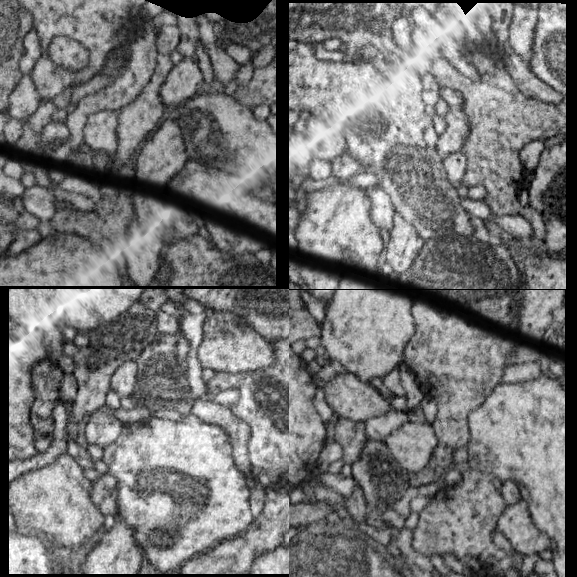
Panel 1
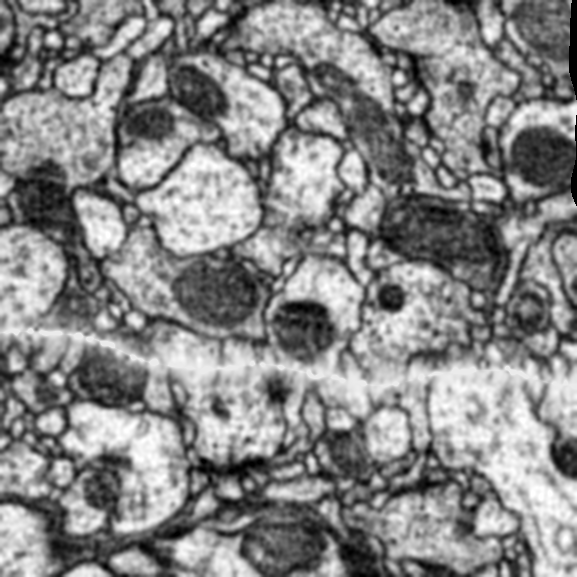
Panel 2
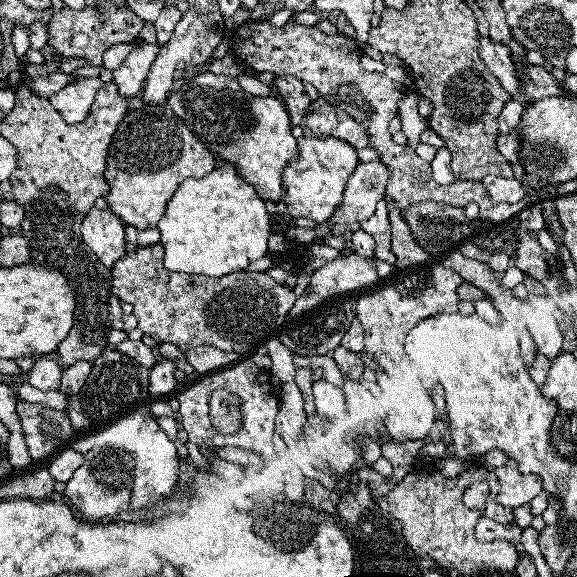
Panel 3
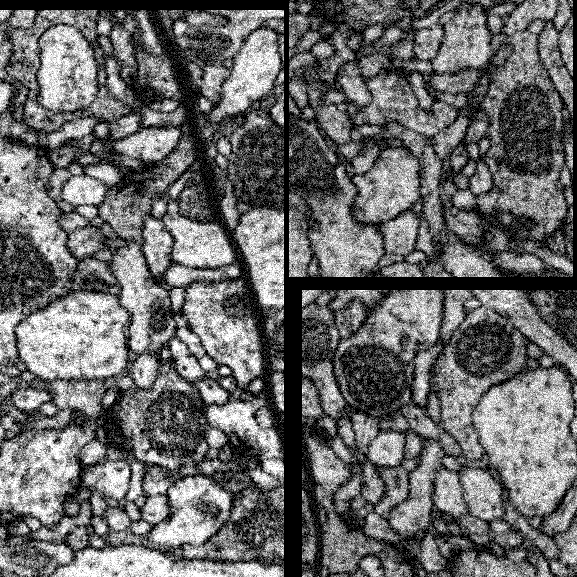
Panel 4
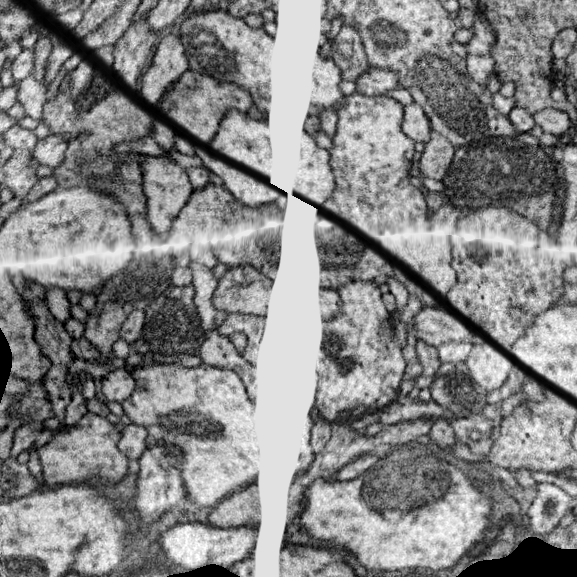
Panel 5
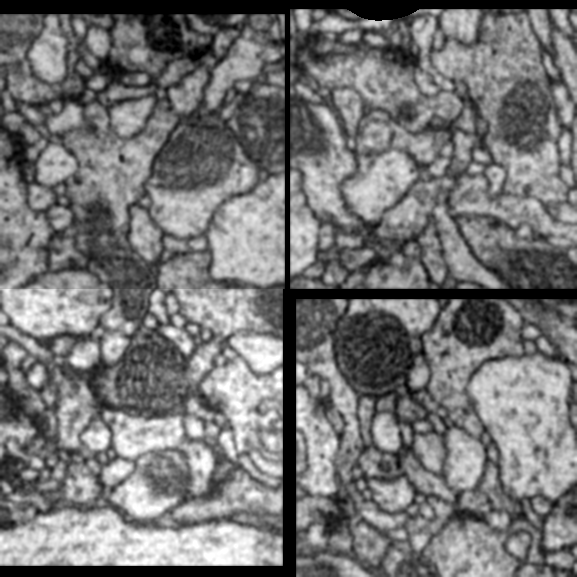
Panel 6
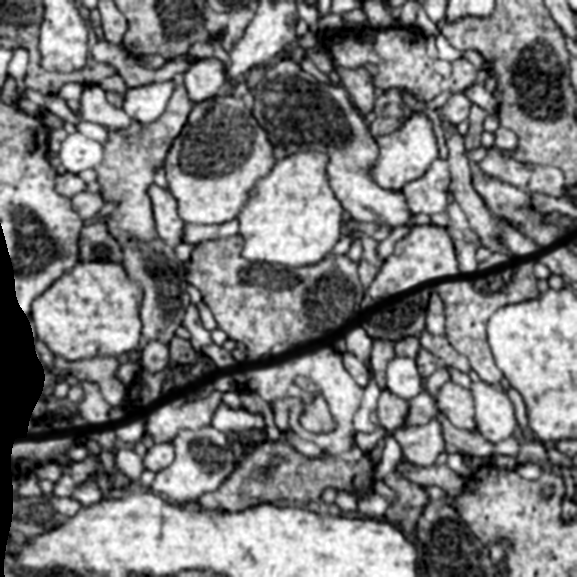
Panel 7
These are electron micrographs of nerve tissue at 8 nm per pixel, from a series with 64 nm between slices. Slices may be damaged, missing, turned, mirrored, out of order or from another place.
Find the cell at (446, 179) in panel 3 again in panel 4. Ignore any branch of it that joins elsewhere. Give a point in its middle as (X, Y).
(481, 183)

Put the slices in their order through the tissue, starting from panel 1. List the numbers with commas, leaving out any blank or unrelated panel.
1, 5, 2, 3, 6, 7, 4

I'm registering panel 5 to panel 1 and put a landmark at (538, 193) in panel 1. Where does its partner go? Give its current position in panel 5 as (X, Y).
(569, 84)

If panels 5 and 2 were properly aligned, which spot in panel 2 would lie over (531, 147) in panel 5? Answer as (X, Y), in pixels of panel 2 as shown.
(461, 209)

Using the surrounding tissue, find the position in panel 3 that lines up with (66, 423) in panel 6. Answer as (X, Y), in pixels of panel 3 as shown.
(35, 450)

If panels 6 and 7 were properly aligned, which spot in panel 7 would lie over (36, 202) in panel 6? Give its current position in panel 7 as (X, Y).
(58, 191)

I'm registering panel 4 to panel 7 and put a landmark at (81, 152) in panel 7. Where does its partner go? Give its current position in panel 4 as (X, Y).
(79, 191)

